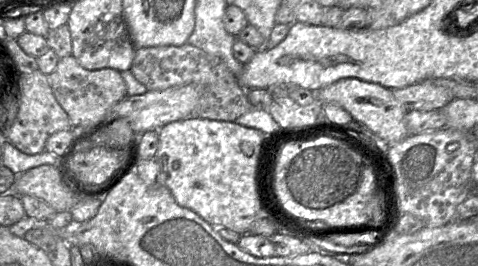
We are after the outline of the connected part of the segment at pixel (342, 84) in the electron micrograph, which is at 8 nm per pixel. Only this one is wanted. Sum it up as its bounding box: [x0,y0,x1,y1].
[313,78,409,145]

